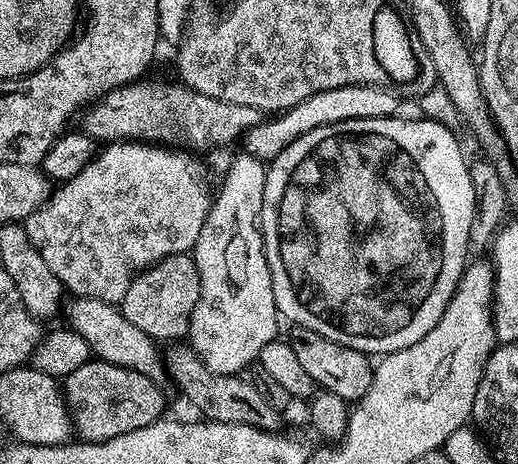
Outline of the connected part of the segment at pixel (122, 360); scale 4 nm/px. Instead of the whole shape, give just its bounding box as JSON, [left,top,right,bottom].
[64,296,167,383]

